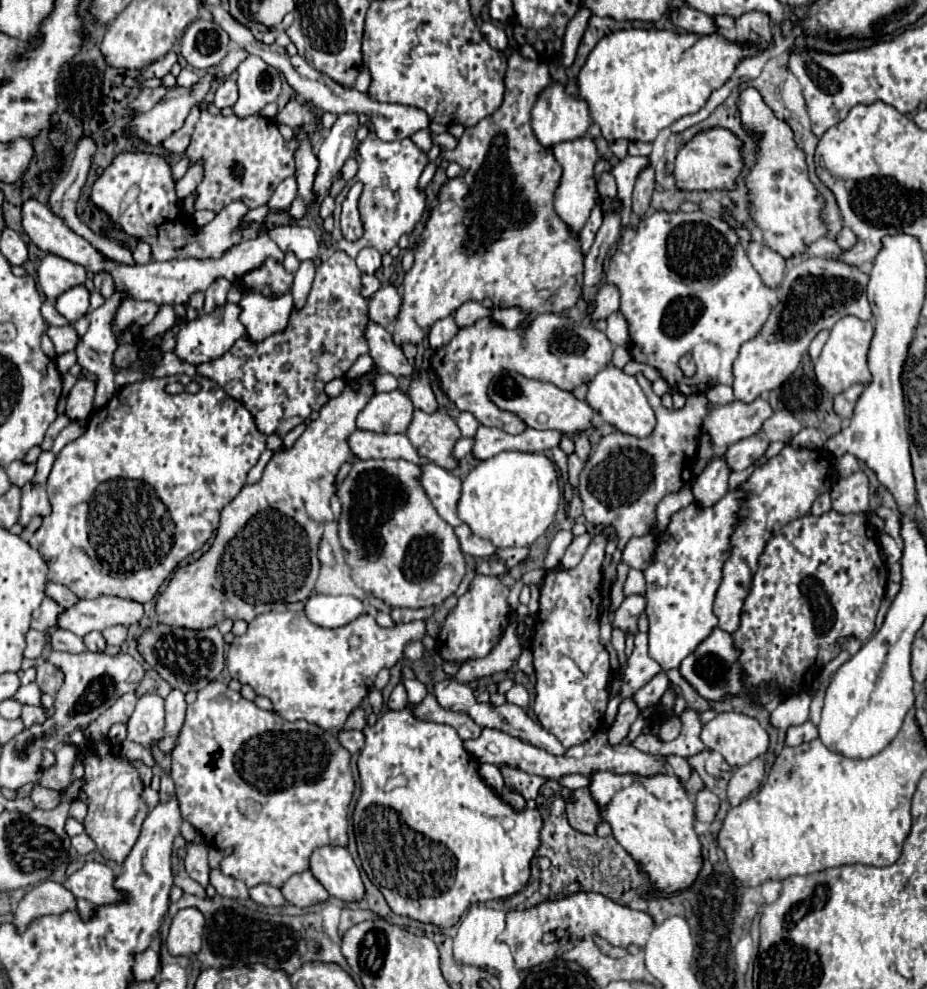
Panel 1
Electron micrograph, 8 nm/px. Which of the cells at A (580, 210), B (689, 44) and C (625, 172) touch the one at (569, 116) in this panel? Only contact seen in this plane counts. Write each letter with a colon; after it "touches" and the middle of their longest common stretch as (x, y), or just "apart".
A: touches (568, 139)
B: touches (587, 106)
C: apart

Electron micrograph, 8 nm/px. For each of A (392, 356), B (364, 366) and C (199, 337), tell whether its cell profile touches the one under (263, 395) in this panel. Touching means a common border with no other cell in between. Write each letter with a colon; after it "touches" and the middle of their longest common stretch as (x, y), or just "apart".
A: touches (365, 336)
B: touches (353, 364)
C: touches (224, 353)

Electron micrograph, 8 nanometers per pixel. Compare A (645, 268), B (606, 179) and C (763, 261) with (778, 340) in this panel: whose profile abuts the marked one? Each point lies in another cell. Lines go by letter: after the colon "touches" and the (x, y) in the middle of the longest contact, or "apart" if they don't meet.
A: touches (753, 337)
B: apart
C: touches (781, 280)

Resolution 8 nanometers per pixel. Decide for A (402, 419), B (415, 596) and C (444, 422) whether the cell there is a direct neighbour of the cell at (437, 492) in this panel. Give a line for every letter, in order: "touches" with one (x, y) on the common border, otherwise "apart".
A: apart
B: touches (431, 501)
C: touches (441, 466)

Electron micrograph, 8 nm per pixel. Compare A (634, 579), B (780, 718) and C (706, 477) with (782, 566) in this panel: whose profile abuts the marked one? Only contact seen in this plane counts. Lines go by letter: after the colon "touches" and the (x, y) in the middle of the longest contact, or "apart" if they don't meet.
A: apart
B: touches (796, 693)
C: apart

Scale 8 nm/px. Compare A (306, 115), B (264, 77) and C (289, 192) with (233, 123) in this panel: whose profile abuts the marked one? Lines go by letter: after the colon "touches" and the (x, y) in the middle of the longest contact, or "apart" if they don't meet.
A: touches (304, 123)
B: touches (245, 117)
C: touches (277, 186)

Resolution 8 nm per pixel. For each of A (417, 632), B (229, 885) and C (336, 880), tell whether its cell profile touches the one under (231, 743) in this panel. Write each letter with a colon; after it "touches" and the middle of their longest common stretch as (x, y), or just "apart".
A: touches (305, 721)
B: touches (233, 877)
C: touches (319, 847)

